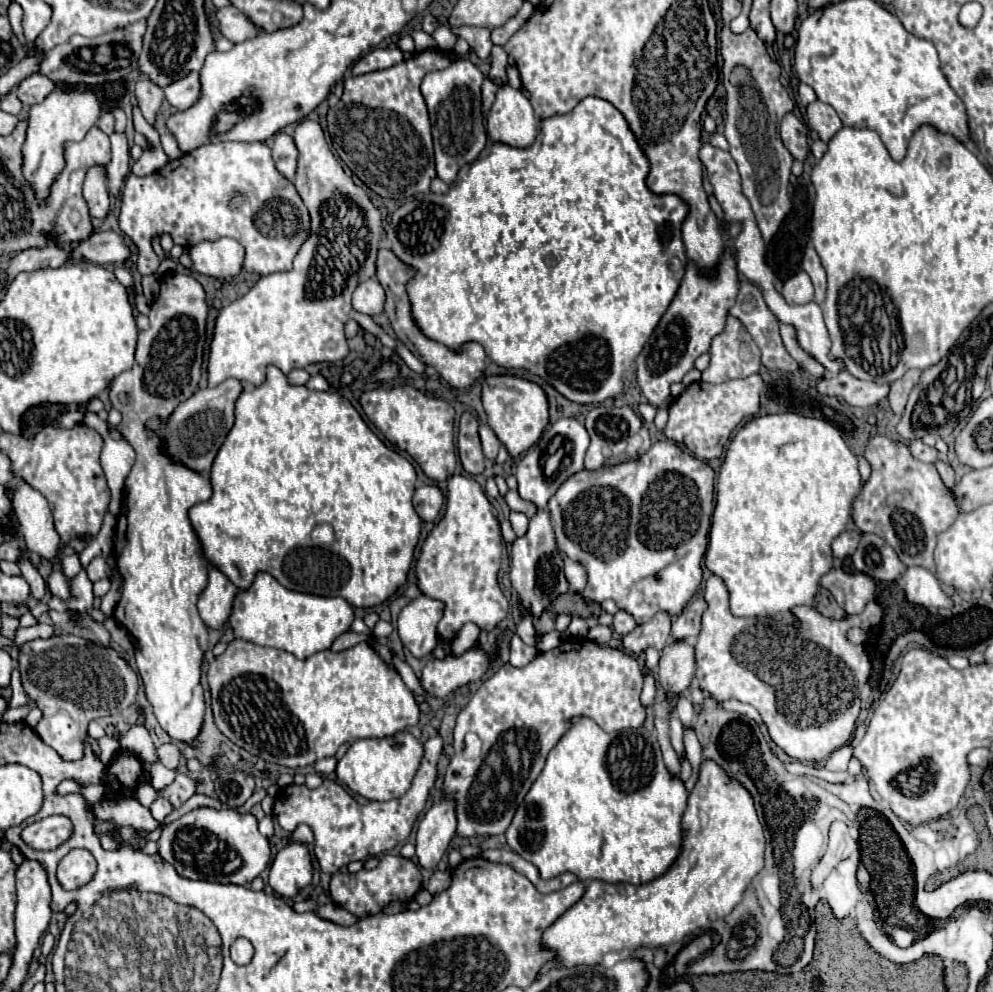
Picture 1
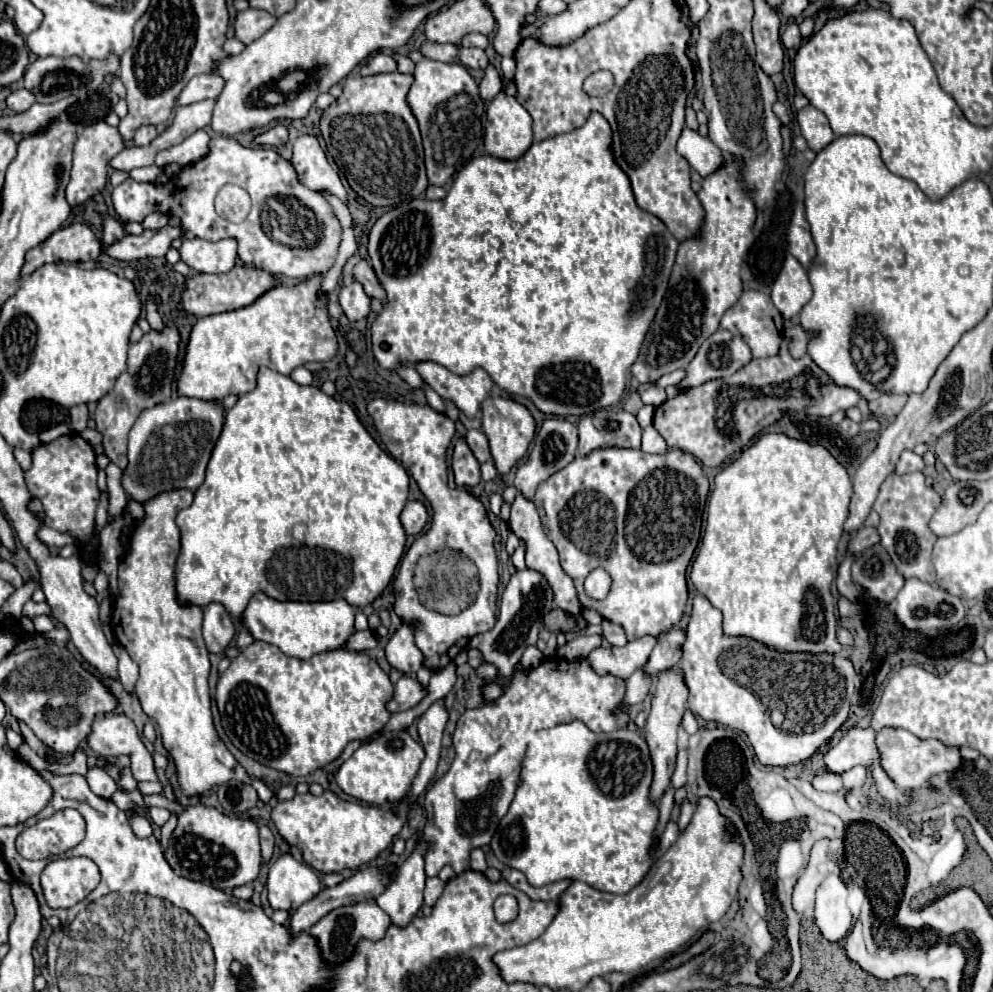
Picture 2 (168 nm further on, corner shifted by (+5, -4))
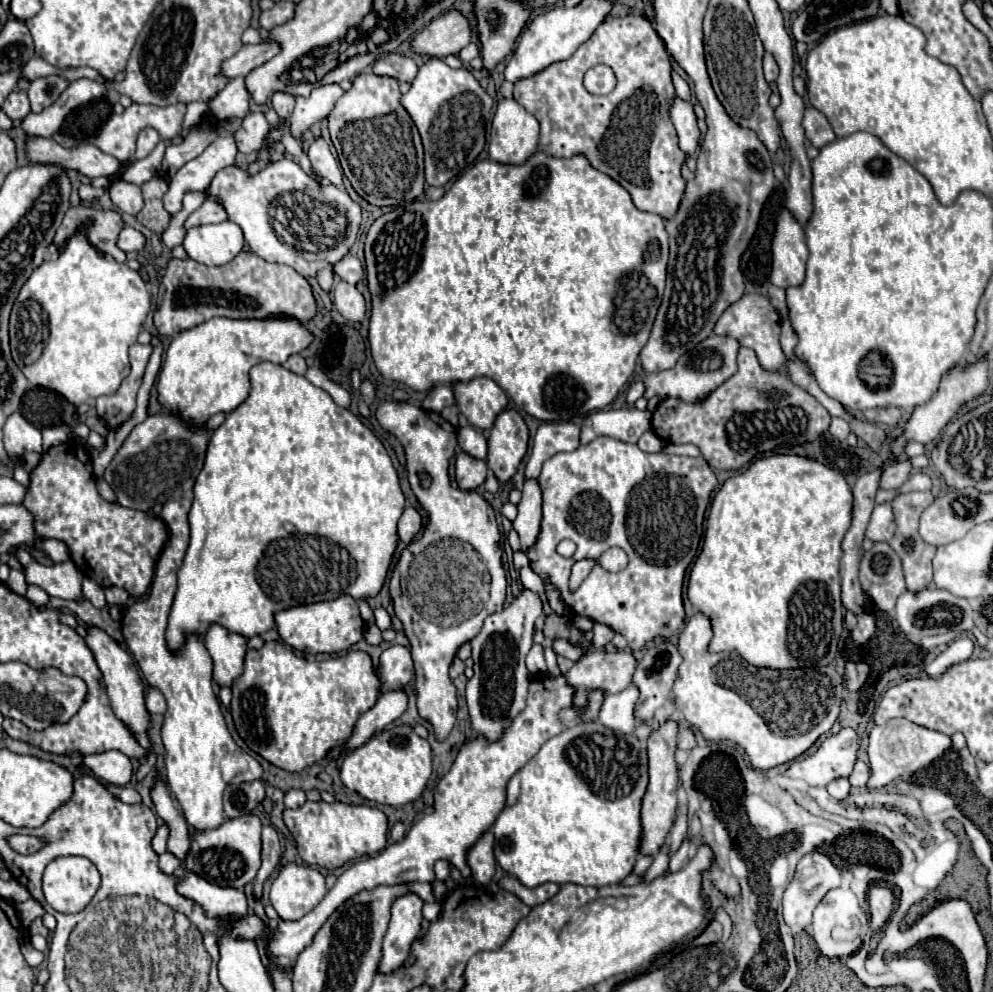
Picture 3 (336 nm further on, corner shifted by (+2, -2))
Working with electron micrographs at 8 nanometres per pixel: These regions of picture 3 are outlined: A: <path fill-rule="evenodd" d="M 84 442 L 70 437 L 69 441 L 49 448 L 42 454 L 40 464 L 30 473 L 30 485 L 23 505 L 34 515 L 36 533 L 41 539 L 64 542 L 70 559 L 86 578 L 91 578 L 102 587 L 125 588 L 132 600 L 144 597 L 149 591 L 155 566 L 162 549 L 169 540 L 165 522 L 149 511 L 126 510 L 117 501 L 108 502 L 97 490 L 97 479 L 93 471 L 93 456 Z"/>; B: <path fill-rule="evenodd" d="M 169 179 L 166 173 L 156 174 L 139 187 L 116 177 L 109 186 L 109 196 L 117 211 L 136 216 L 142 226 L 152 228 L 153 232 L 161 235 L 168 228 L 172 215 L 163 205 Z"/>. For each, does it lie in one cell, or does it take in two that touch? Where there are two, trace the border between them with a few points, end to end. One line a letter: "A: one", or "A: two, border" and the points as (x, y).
A: one
B: two, border (139, 187), (142, 206), (136, 215)

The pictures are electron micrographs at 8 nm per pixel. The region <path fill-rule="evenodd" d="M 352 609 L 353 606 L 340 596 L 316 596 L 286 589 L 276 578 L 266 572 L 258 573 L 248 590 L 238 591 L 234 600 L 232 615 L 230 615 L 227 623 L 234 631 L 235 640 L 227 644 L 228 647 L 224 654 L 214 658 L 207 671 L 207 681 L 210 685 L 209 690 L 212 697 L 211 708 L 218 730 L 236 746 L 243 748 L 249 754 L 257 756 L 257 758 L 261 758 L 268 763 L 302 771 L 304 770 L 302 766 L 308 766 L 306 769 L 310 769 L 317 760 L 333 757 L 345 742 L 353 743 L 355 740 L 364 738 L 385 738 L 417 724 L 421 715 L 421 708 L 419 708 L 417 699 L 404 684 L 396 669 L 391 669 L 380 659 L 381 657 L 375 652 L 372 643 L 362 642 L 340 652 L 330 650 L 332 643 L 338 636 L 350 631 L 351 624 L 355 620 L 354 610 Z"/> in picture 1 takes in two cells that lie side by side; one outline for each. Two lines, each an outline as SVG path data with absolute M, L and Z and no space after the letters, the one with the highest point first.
M258 573L248 590L238 591L234 600L232 615L227 625L234 631L235 638L254 642L259 646L269 646L293 654L299 660L313 656L317 652L329 650L338 636L349 632L355 620L353 606L340 596L324 597L293 592L284 588L271 574Z
M235 638L224 654L209 664L211 708L218 730L232 743L268 763L302 771L317 760L334 756L342 744L364 738L385 738L418 723L421 708L396 671L382 661L372 643L362 642L348 650L323 650L299 660L284 650L259 646Z

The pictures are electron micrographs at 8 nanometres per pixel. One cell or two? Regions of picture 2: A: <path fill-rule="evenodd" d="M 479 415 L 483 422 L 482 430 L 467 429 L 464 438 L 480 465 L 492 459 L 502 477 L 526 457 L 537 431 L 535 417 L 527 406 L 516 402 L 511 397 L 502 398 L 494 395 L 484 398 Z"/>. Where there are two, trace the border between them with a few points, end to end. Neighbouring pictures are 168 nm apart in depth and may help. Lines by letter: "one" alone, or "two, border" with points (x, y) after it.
A: two, border (482, 430), (488, 442), (492, 458)

